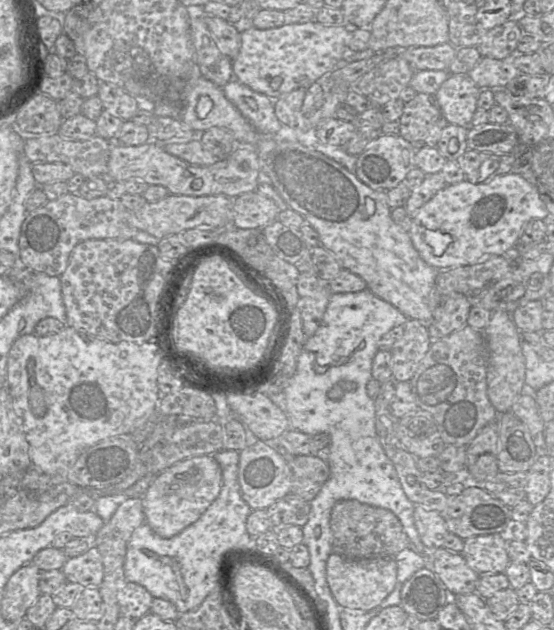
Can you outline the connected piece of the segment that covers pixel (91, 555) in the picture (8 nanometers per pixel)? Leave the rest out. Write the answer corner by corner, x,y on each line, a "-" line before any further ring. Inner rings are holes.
95,546
91,547
79,556
68,558
61,571
68,582
98,588
104,577
101,554

